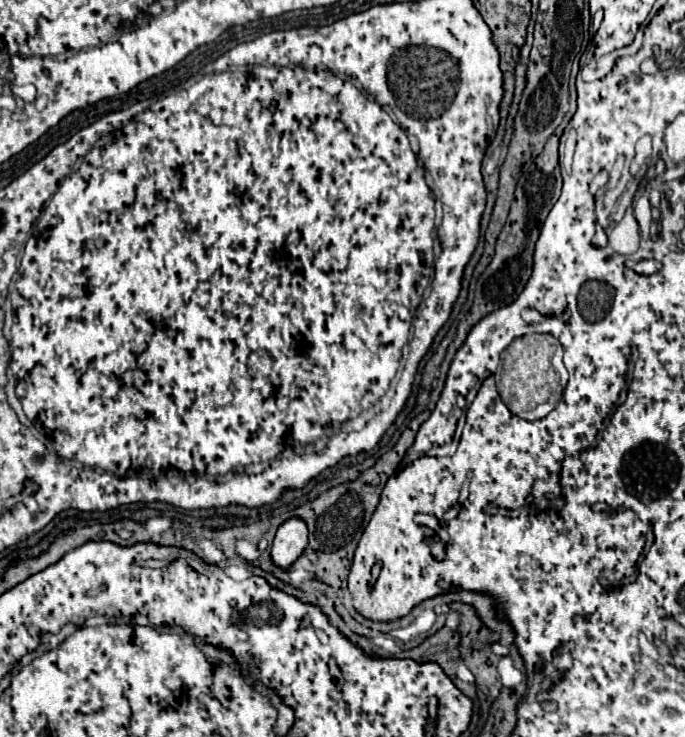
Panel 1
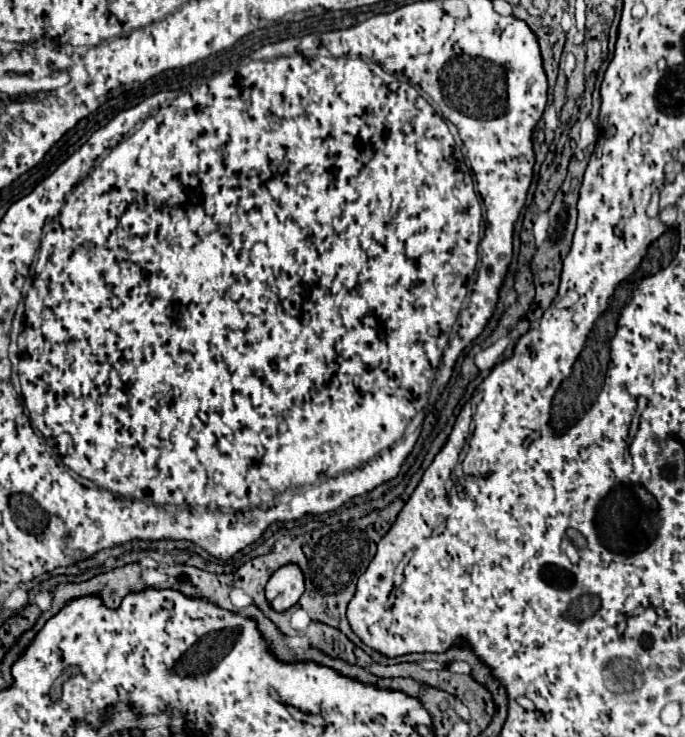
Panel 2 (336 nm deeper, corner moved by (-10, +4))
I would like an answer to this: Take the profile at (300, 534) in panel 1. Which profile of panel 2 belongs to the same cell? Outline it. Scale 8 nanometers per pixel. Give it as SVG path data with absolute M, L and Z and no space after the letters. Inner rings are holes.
M298 565L280 567L266 585L266 599L274 611L288 611L304 593L304 577Z

